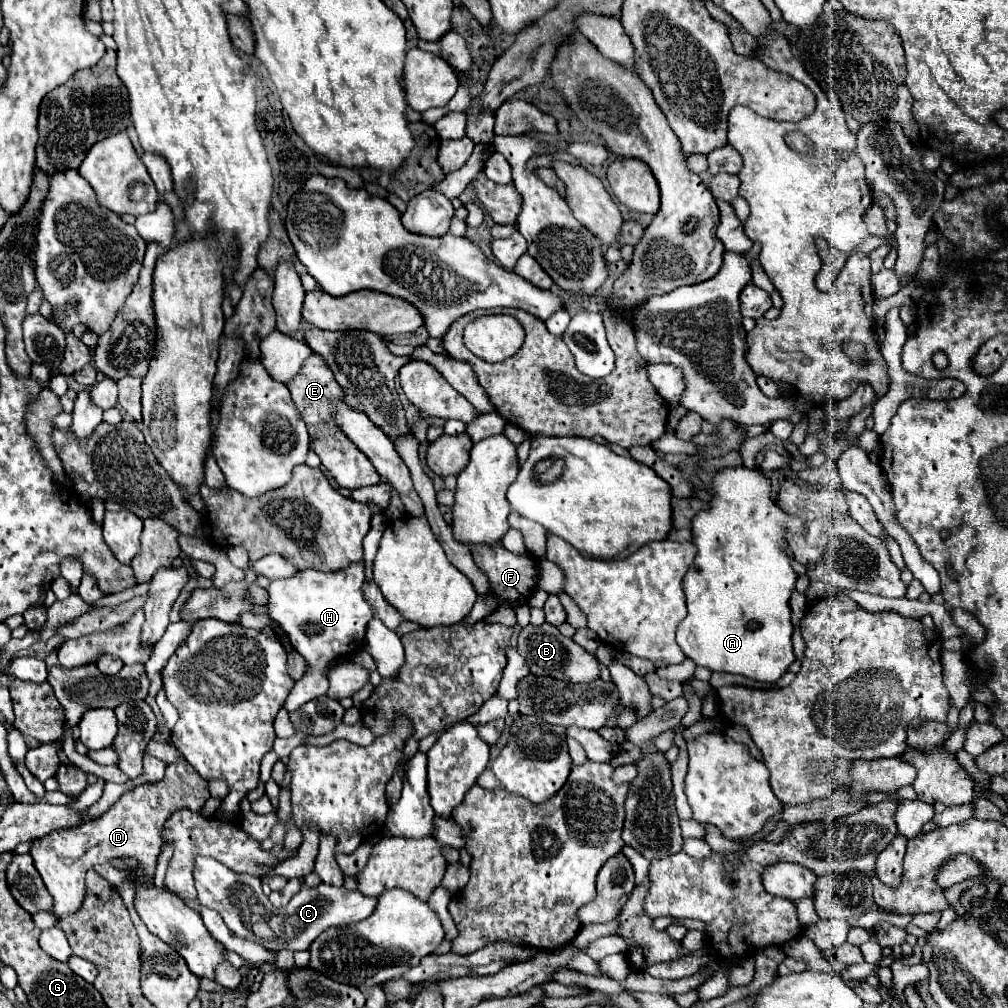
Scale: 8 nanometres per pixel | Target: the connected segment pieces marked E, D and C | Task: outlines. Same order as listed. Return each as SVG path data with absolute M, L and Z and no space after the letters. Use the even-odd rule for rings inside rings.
M318 354L310 356L302 370L296 374L296 378L292 378L288 382L288 388L292 392L292 400L302 416L302 420L306 422L308 434L310 434L310 450L316 452L322 460L322 466L334 476L334 480L338 482L340 488L348 488L348 490L356 490L362 486L374 486L380 482L380 476L376 474L376 468L372 466L372 462L356 450L356 446L352 446L352 442L338 430L332 428L332 412L334 412L334 402L340 401L344 396L343 389L336 380L334 374L324 358L320 358Z
M180 758L176 764L170 764L166 768L166 774L160 782L136 786L134 790L120 796L120 800L110 806L110 810L100 818L68 830L54 830L44 838L34 840L30 854L54 900L54 916L60 920L80 910L84 902L84 878L90 869L116 887L134 875L150 884L154 880L160 846L164 842L164 822L176 810L202 808L208 798L208 782L200 778L200 774L184 758ZM114 860L134 860L138 869L130 874L121 872L114 866Z
M196 856L194 858L194 882L198 890L198 900L216 910L226 926L240 938L260 942L268 950L308 950L310 944L330 926L340 926L348 922L360 922L376 910L376 896L360 894L358 890L346 890L330 884L320 884L316 888L304 888L292 896L286 908L274 908L268 896L260 888L260 878L252 874L236 874L228 870L222 862L214 858Z

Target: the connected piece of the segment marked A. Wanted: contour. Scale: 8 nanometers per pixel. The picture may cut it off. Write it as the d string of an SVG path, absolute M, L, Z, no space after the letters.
M736 466L736 468L724 468L722 472L718 472L712 480L712 500L708 502L710 508L700 510L694 518L692 518L692 544L698 548L698 554L688 570L688 574L684 576L684 594L686 594L686 604L688 604L688 616L678 624L678 632L676 632L676 642L682 648L682 652L686 654L686 658L694 660L698 666L706 666L710 670L716 672L732 672L732 674L742 674L760 682L776 682L786 670L788 666L794 662L794 652L792 652L792 624L790 624L790 596L794 592L794 584L796 584L796 572L790 564L790 558L786 554L786 534L804 534L806 526L804 526L804 518L802 516L790 516L786 510L780 510L778 502L772 500L772 482L770 478L764 476L764 472L760 468L746 468L746 466Z

